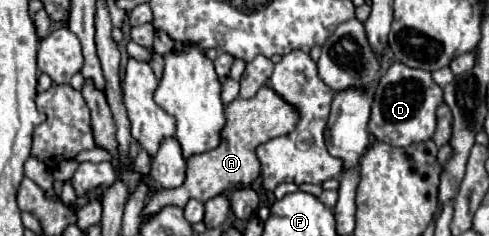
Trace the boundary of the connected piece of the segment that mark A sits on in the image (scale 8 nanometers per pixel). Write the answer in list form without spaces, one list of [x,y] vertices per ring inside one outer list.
[[[269,86],[259,88],[259,92],[249,100],[235,98],[225,108],[225,116],[227,116],[227,124],[221,132],[221,144],[215,150],[209,150],[205,154],[189,158],[187,160],[185,184],[179,186],[179,188],[173,188],[173,190],[161,188],[155,194],[151,194],[151,198],[147,200],[147,204],[143,208],[143,216],[151,216],[151,214],[159,212],[163,206],[169,206],[169,204],[175,204],[175,206],[183,208],[189,198],[205,202],[209,198],[215,198],[215,196],[223,194],[225,190],[229,190],[231,186],[237,186],[237,184],[253,184],[257,180],[257,176],[261,174],[261,164],[257,160],[255,148],[259,144],[265,144],[269,140],[277,138],[277,136],[285,136],[285,134],[293,132],[295,124],[299,122],[297,108],[287,104]]]

